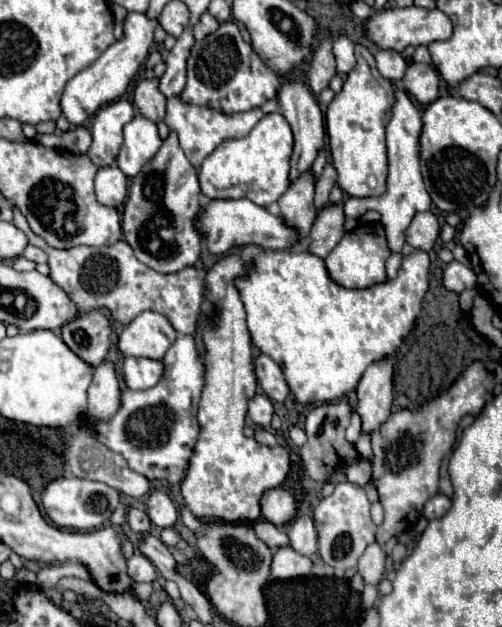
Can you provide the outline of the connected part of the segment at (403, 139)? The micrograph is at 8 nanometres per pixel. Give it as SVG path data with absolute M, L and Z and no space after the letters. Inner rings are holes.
M396 87L396 103L392 107L392 119L386 127L386 143L388 143L388 181L386 191L378 197L362 197L362 199L348 199L344 203L346 217L362 217L368 209L374 209L382 215L382 225L386 231L386 241L392 253L402 253L404 247L404 233L412 221L412 217L420 211L430 209L430 195L424 187L424 179L420 173L420 133L422 133L422 119L418 109L408 99L406 91Z

